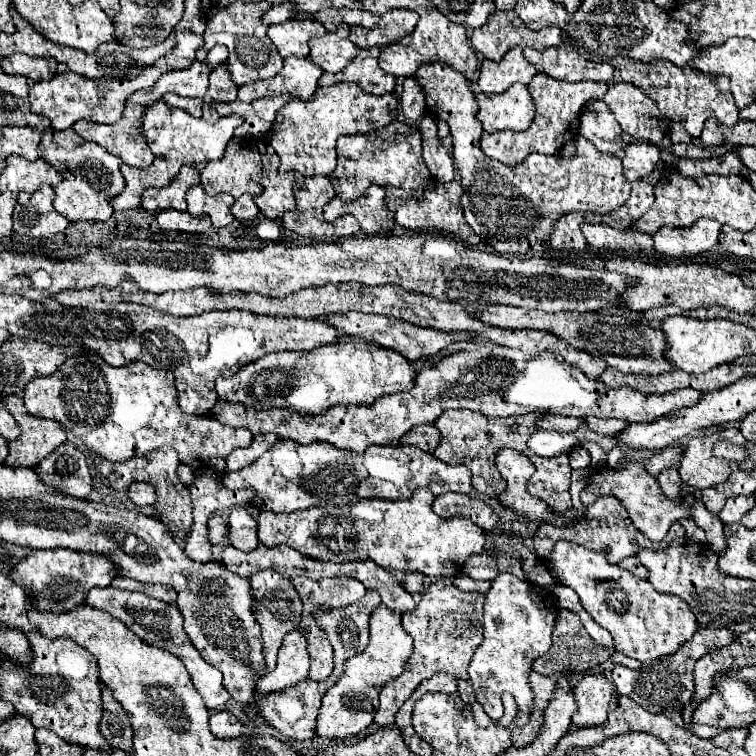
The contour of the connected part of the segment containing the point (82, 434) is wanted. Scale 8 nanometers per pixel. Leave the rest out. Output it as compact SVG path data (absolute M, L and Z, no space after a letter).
M91 350L81 352L79 356L73 356L71 360L65 360L59 372L55 372L55 376L35 378L31 384L27 384L23 402L29 414L59 422L69 434L81 440L89 452L109 462L125 462L129 458L145 456L157 448L169 446L177 450L181 464L187 464L199 470L209 464L211 456L227 458L235 448L247 448L247 444L251 444L251 438L253 438L253 434L245 432L245 428L231 428L209 416L185 414L179 408L173 374L169 370L157 370L141 362L131 362L127 366L113 368L97 352L91 352Z

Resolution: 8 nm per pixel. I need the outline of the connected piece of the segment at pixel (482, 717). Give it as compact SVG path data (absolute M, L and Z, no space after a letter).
M476 701L471 705L472 712L474 716L474 720L476 723L481 727L487 727L491 724L493 724L493 720L485 714L485 711L483 710L483 707Z

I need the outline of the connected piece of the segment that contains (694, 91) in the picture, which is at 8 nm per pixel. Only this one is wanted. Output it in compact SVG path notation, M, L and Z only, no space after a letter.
M607 56L607 62L613 64L625 82L631 82L633 86L641 88L657 106L663 108L663 116L681 122L685 130L699 138L705 120L715 118L719 124L733 128L739 122L739 110L733 102L729 80L727 76L715 76L705 74L695 68L679 68L675 64L667 64L667 60L653 60L653 62L637 62L629 56Z

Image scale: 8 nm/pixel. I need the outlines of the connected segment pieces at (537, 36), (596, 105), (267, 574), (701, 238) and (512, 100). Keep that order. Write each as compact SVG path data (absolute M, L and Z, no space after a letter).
M495 10L483 28L473 30L471 44L477 52L481 52L489 60L499 60L513 46L529 46L529 48L549 48L561 44L561 30L557 26L547 26L539 32L531 32L513 10Z
M591 100L591 108L581 114L579 134L591 140L599 152L617 154L623 150L623 130L603 100Z
M263 570L251 576L251 594L253 594L253 612L257 622L263 628L263 656L265 656L265 670L273 672L277 662L277 650L283 642L283 636L297 628L301 620L301 600L293 588L293 584L275 570Z
M701 218L687 228L661 228L655 236L654 248L667 256L692 256L711 250L719 242L721 224L711 218Z
M513 84L501 94L479 92L475 100L479 104L477 120L485 132L525 130L533 120L535 106L525 84Z

